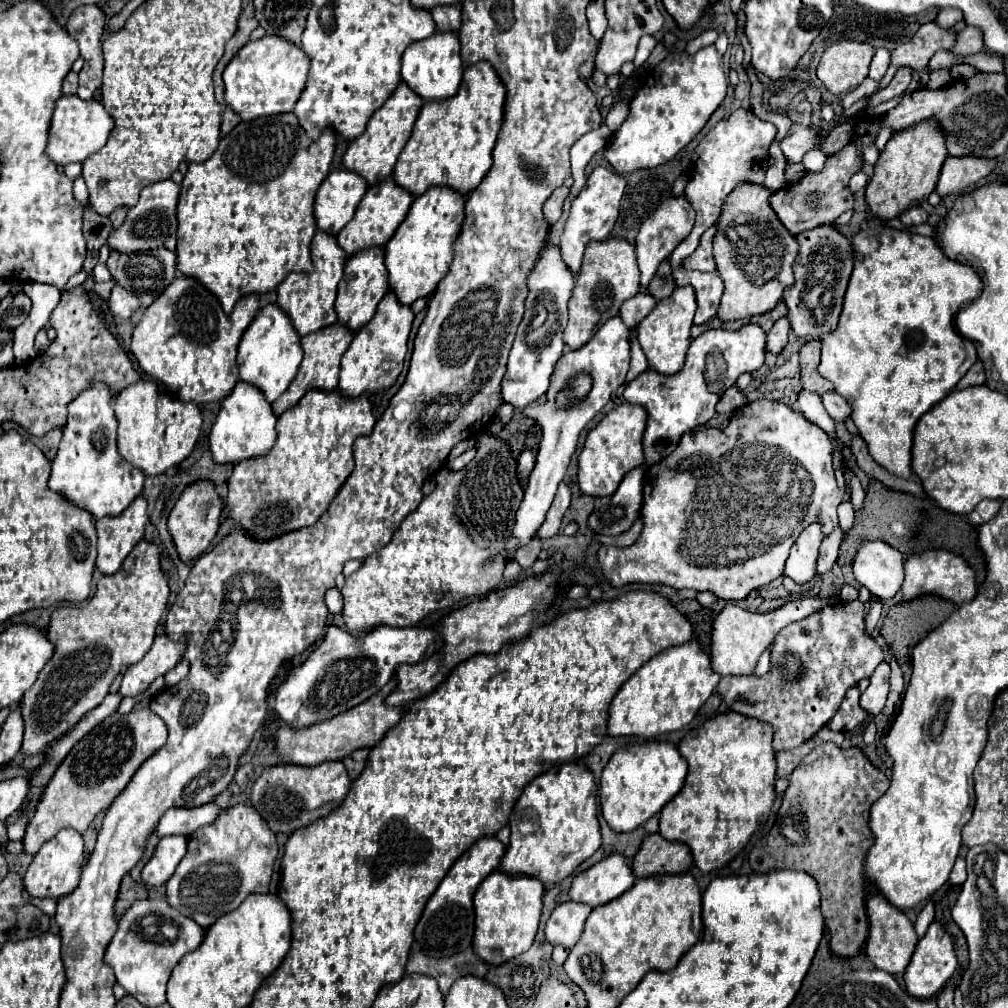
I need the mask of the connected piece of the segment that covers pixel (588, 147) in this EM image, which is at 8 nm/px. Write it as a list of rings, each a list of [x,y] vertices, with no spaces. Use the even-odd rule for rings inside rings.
[[[602,124],[598,130],[584,134],[584,136],[572,146],[572,150],[570,150],[570,162],[572,162],[572,178],[574,178],[574,184],[572,184],[572,188],[570,188],[570,194],[572,194],[570,200],[572,200],[574,196],[578,196],[578,192],[582,190],[584,178],[586,178],[584,168],[586,168],[586,164],[590,162],[590,158],[592,158],[598,150],[602,150],[602,148],[608,146],[610,134],[612,134],[610,128],[608,128],[606,124]]]

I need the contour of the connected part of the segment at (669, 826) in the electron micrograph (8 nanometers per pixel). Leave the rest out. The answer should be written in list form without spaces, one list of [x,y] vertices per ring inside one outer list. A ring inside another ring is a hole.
[[[738,712],[718,713],[687,733],[678,744],[678,751],[688,762],[684,788],[660,812],[660,834],[666,840],[682,842],[690,848],[694,864],[700,872],[712,872],[728,864],[760,828],[758,818],[768,818],[776,798],[776,756],[772,750],[772,726]]]

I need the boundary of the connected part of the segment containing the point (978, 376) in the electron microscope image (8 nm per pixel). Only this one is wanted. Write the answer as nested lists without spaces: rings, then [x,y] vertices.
[[[974,362],[972,368],[966,372],[966,376],[956,384],[956,388],[966,388],[966,386],[976,386],[976,384],[984,384],[984,366],[982,362]]]

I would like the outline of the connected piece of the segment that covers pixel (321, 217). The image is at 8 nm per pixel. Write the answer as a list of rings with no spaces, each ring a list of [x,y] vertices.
[[[344,168],[330,172],[316,192],[314,218],[318,230],[336,236],[352,220],[364,192],[364,180],[356,180]]]

